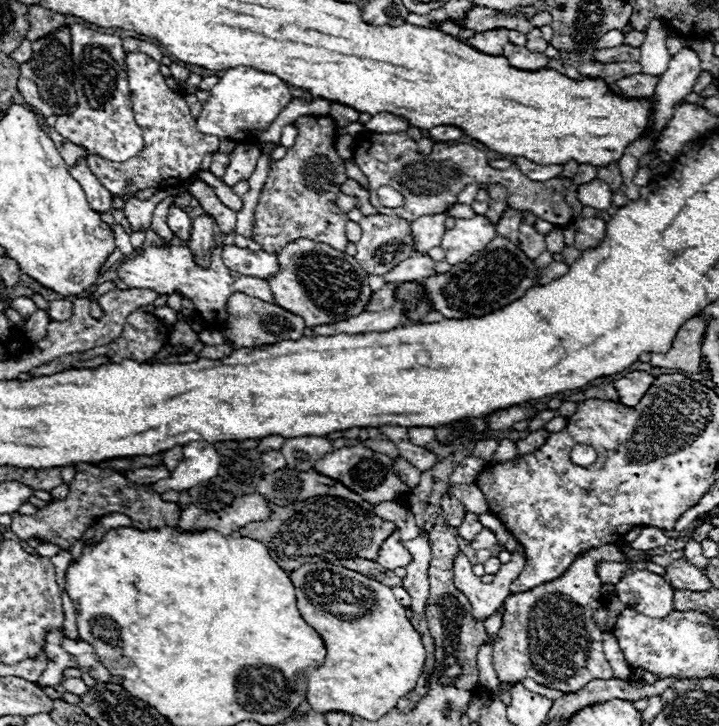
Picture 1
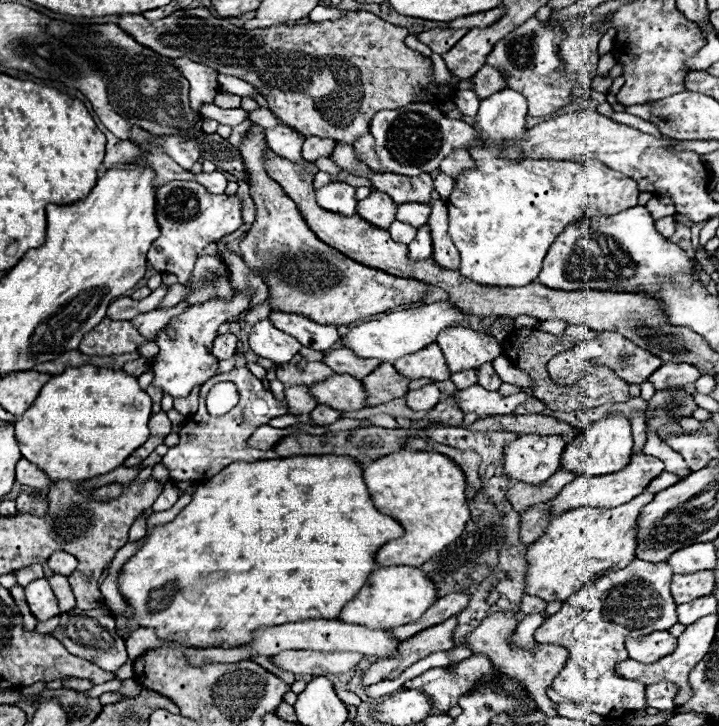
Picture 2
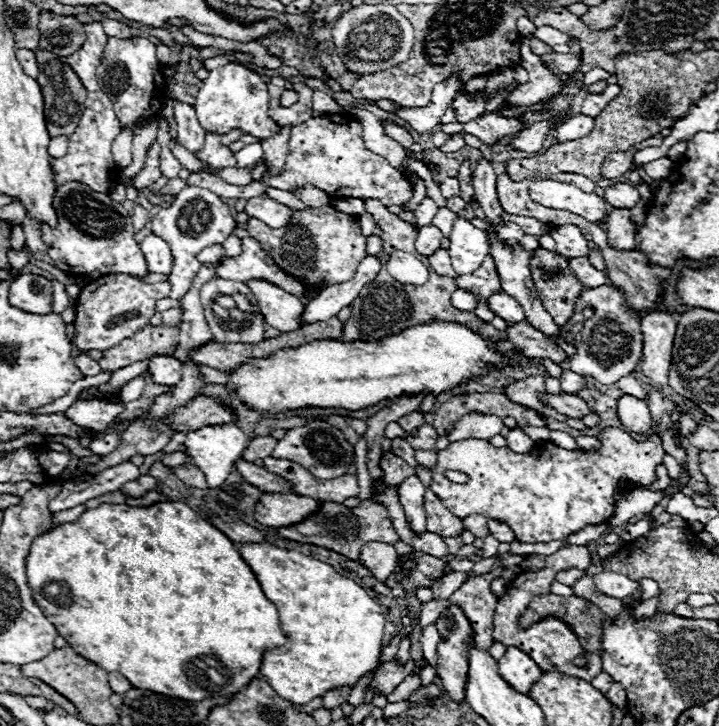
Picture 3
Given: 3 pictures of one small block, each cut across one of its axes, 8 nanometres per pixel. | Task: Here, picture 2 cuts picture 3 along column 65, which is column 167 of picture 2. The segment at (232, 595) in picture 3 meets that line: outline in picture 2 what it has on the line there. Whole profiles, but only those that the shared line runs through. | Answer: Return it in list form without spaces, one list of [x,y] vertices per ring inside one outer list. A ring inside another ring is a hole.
[[[292,456],[282,460],[258,460],[258,462],[234,462],[226,466],[218,476],[202,482],[192,502],[166,526],[158,526],[148,542],[124,564],[122,574],[118,578],[120,594],[128,604],[134,608],[134,618],[138,618],[138,624],[144,628],[156,628],[160,638],[180,642],[184,646],[196,646],[196,648],[210,648],[216,644],[230,644],[240,646],[250,640],[250,632],[260,626],[274,626],[274,624],[286,624],[290,620],[304,620],[304,618],[338,618],[340,610],[356,598],[360,588],[366,584],[370,572],[378,568],[374,556],[376,552],[390,540],[396,540],[404,536],[404,528],[398,520],[392,516],[386,516],[376,510],[368,488],[362,478],[362,466],[352,456]],[[166,586],[174,588],[174,596],[166,604],[154,604],[152,592],[162,590]],[[178,590],[178,592],[176,592]],[[216,628],[222,628],[220,632],[214,632]]]

